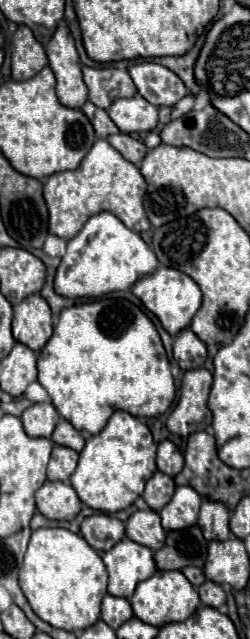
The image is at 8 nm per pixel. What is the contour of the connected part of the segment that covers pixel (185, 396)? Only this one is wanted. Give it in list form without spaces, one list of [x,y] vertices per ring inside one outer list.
[[[204,368],[188,370],[180,384],[180,398],[166,420],[166,426],[176,436],[190,436],[206,430],[212,424],[208,410],[208,394],[212,388],[212,374]]]

